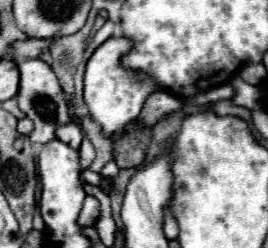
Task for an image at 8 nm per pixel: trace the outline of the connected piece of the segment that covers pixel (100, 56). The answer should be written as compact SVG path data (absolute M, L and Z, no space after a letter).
M124 35L118 37L110 37L108 41L104 41L94 55L90 57L88 65L86 65L86 77L84 77L84 103L90 109L90 117L102 125L102 131L106 135L114 135L120 133L124 129L126 123L134 121L146 99L154 93L160 91L162 87L148 75L148 73L140 73L140 71L132 71L126 69L122 65L122 57L128 55L132 49L132 41Z

